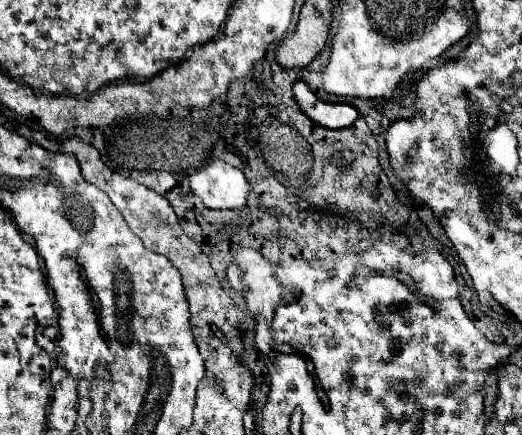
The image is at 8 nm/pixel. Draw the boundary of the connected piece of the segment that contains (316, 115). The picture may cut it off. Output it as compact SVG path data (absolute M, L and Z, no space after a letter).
M297 81L293 85L293 95L299 105L299 109L315 123L325 129L345 129L353 125L357 119L357 111L351 105L331 105L323 103L315 97L315 93L307 87L307 83Z

